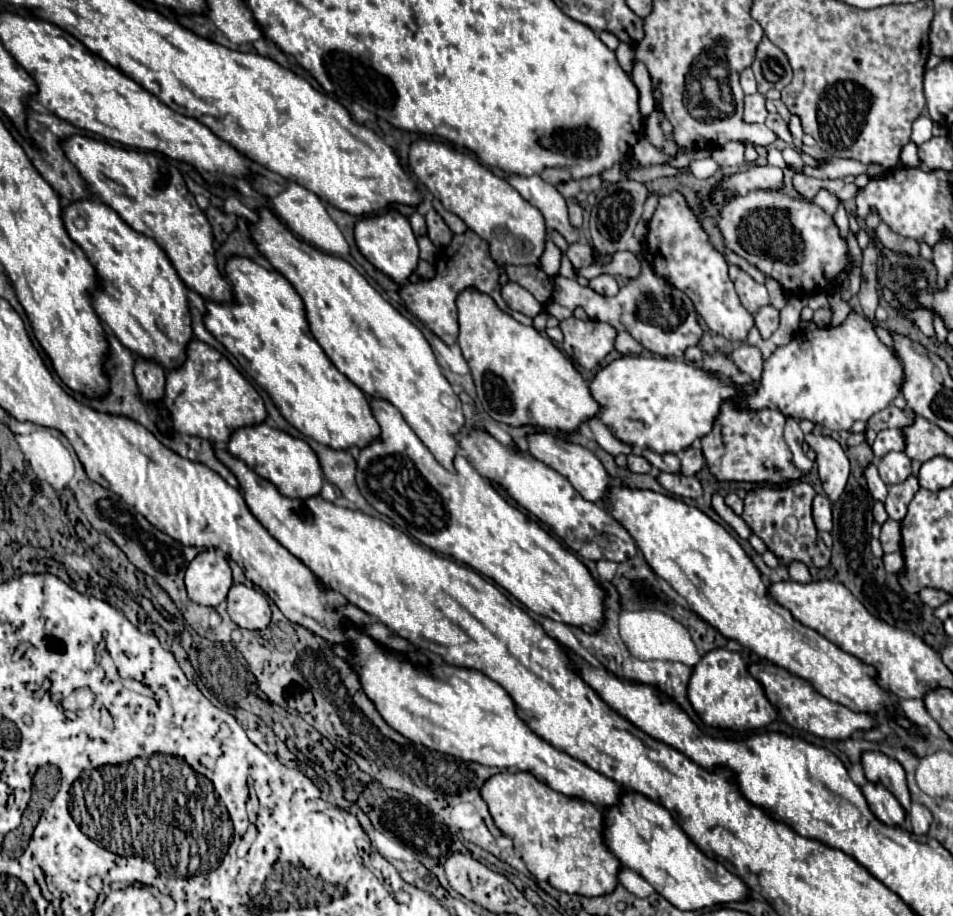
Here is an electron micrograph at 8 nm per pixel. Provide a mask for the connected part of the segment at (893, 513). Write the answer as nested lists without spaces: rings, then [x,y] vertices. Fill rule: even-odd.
[[[914,476],[888,488],[888,498],[884,500],[884,506],[886,506],[886,512],[890,514],[892,520],[902,520],[906,516],[906,508],[910,504],[910,500],[914,498],[914,494],[918,492],[918,488],[920,486]]]

